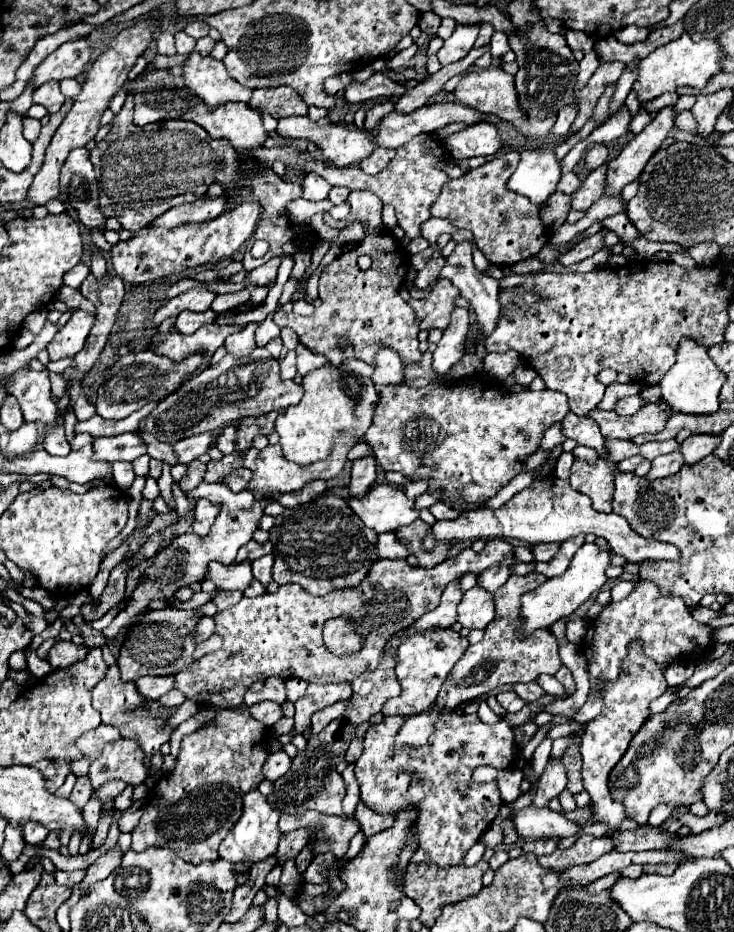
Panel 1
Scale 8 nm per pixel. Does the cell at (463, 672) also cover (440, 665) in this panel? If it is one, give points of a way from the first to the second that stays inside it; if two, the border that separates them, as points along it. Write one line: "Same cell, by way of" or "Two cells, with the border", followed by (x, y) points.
Two cells, with the border (433, 706), (440, 689), (443, 687), (444, 681), (451, 674), (451, 670), (456, 666), (456, 663), (463, 658), (464, 653), (471, 644)

